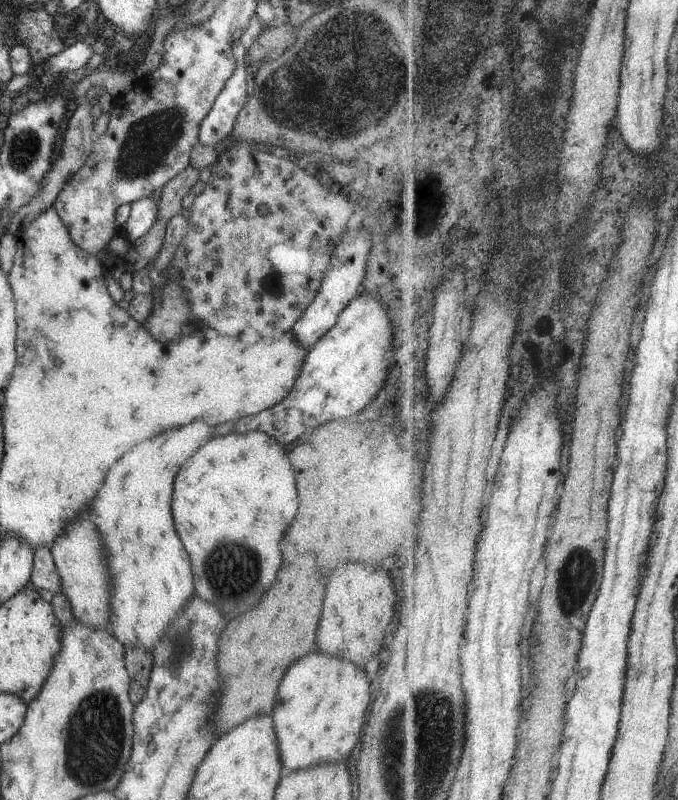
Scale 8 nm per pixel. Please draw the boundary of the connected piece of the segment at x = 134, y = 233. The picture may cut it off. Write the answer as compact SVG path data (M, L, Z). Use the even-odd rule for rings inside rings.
M147 196L146 198L135 200L130 206L129 218L123 225L125 234L128 235L129 245L135 239L141 238L141 236L149 232L151 224L157 218L158 200L155 200L153 196Z

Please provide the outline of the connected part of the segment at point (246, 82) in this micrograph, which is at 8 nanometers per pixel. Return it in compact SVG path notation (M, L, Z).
M245 56L236 59L235 71L227 78L211 109L201 120L198 143L213 146L231 133L235 116L249 96L250 80L245 72L246 66Z

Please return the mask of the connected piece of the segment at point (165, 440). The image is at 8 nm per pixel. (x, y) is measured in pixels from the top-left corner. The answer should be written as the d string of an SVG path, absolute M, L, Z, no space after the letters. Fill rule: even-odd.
M197 420L197 422L188 422L186 425L165 430L157 436L152 436L149 440L143 440L139 444L135 444L129 452L125 452L125 456L121 456L115 464L111 464L111 468L107 470L107 476L105 480L101 482L101 488L97 490L93 502L91 502L91 522L95 524L103 544L105 544L105 558L107 558L107 566L109 566L109 574L113 576L111 578L111 586L109 586L109 633L123 646L123 648L139 648L145 649L147 652L151 652L154 642L158 640L160 634L166 629L166 626L170 623L171 619L175 618L179 609L183 606L183 603L187 603L194 592L192 572L189 566L189 555L184 549L183 543L180 541L176 530L174 529L173 517L171 514L171 499L172 499L172 484L174 483L174 476L177 474L181 463L191 456L202 444L205 444L211 437L212 427L203 420Z

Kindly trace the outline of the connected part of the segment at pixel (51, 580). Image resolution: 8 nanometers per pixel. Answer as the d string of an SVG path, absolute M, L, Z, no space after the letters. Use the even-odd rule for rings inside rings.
M39 546L33 552L33 563L30 574L30 582L33 588L49 591L51 594L60 593L59 574L53 563L49 548Z

